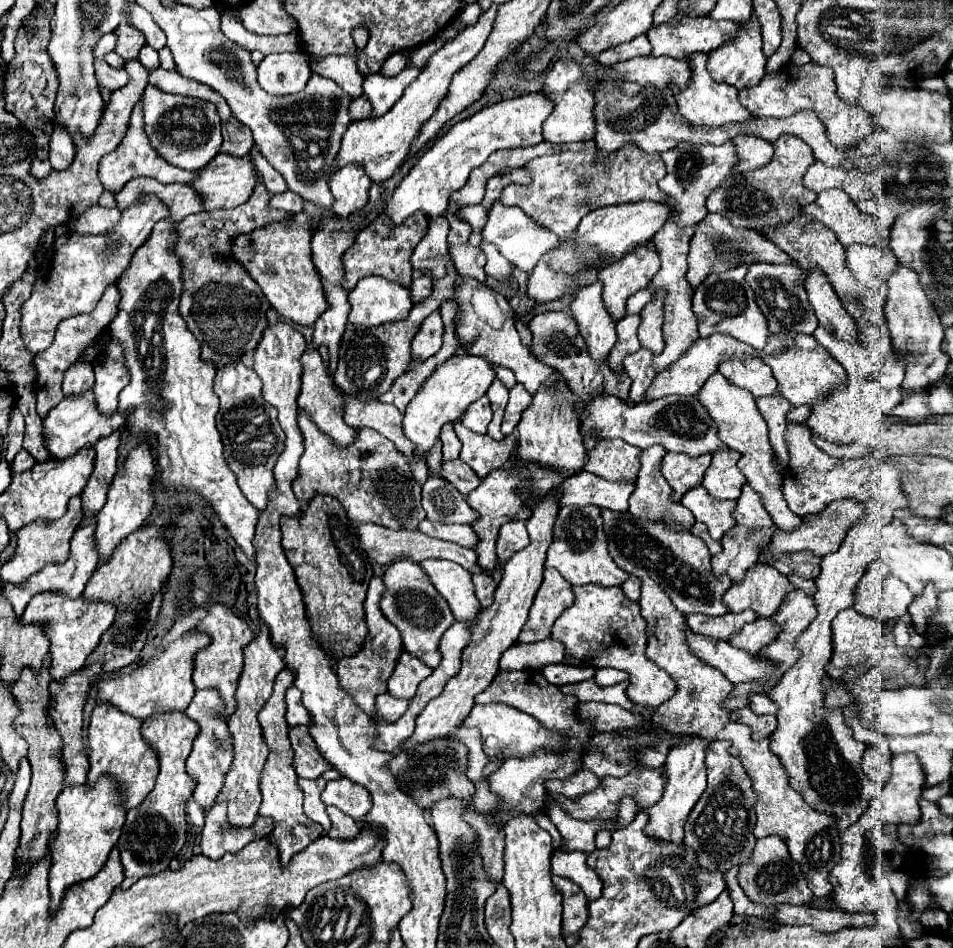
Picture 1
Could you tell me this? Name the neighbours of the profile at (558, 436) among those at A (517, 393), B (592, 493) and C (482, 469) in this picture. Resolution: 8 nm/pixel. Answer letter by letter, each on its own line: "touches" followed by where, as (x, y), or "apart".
A: touches (522, 413)
B: touches (574, 474)
C: touches (516, 443)

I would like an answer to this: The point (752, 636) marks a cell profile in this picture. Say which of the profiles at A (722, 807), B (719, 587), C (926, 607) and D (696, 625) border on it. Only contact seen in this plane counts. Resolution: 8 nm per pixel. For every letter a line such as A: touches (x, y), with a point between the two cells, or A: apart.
A: apart
B: apart
C: apart
D: touches (742, 628)

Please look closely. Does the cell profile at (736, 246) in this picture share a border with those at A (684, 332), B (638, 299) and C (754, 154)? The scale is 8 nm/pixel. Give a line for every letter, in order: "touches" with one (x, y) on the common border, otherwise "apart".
A: touches (687, 262)
B: apart
C: apart

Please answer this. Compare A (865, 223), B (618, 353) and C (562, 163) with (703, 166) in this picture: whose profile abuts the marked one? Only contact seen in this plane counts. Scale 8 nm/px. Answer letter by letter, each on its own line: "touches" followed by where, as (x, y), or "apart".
A: apart
B: apart
C: touches (661, 178)

